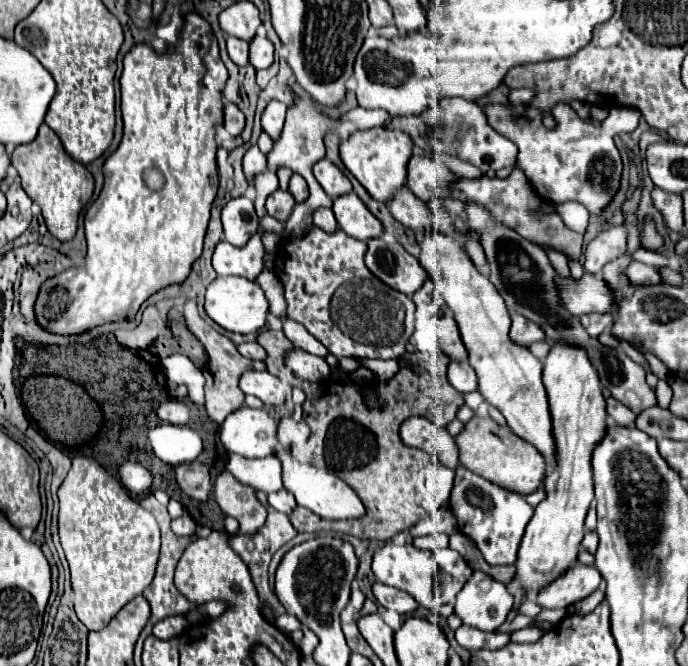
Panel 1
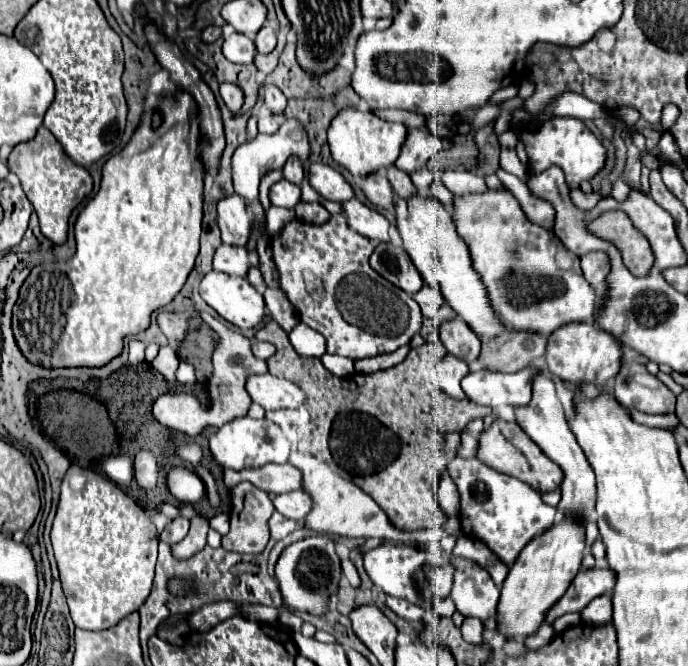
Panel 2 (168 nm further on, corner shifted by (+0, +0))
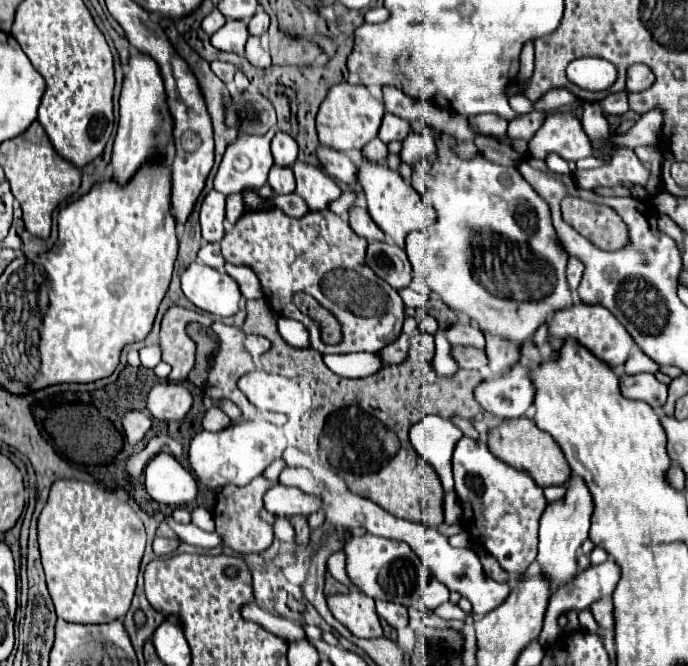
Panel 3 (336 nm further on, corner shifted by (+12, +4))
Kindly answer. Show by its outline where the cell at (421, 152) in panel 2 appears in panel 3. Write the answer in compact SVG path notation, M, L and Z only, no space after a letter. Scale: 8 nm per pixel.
M384 113L384 119L382 119L382 125L380 125L380 133L378 137L388 143L388 141L402 141L408 133L412 131L410 127L410 121L402 119L402 117L396 117L392 113Z

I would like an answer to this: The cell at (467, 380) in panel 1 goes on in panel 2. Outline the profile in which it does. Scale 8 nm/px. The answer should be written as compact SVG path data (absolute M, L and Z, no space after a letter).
M526 367L516 373L478 369L464 375L460 385L468 399L480 405L526 405L532 393L532 369Z

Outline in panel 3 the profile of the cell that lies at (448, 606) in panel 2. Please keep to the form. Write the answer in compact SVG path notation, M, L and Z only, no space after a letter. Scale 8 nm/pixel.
M432 577L430 583L420 591L420 595L422 595L422 601L424 601L424 605L428 609L436 609L438 605L448 601L450 591L448 591L448 587L444 583L440 583L436 577Z

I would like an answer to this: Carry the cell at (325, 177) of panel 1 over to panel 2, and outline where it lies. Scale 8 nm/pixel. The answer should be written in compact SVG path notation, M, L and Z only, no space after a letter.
M312 163L310 165L310 185L330 201L346 201L354 195L350 183L330 165Z

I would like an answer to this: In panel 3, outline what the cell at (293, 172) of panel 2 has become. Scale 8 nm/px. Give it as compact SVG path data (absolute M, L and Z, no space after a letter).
M278 131L272 139L272 155L274 155L274 161L276 165L284 165L284 167L290 167L294 165L296 161L296 155L298 155L298 145L296 141L284 133L284 131Z

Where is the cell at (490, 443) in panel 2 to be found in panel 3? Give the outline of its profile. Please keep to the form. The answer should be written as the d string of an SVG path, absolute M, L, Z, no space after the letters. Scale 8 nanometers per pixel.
M520 417L516 421L502 421L498 427L490 429L488 445L492 447L492 453L502 457L504 463L508 463L514 469L520 469L524 473L532 473L532 479L538 481L542 487L548 485L564 485L572 477L572 469L556 441L552 441L550 433L544 433L536 427L534 421Z

